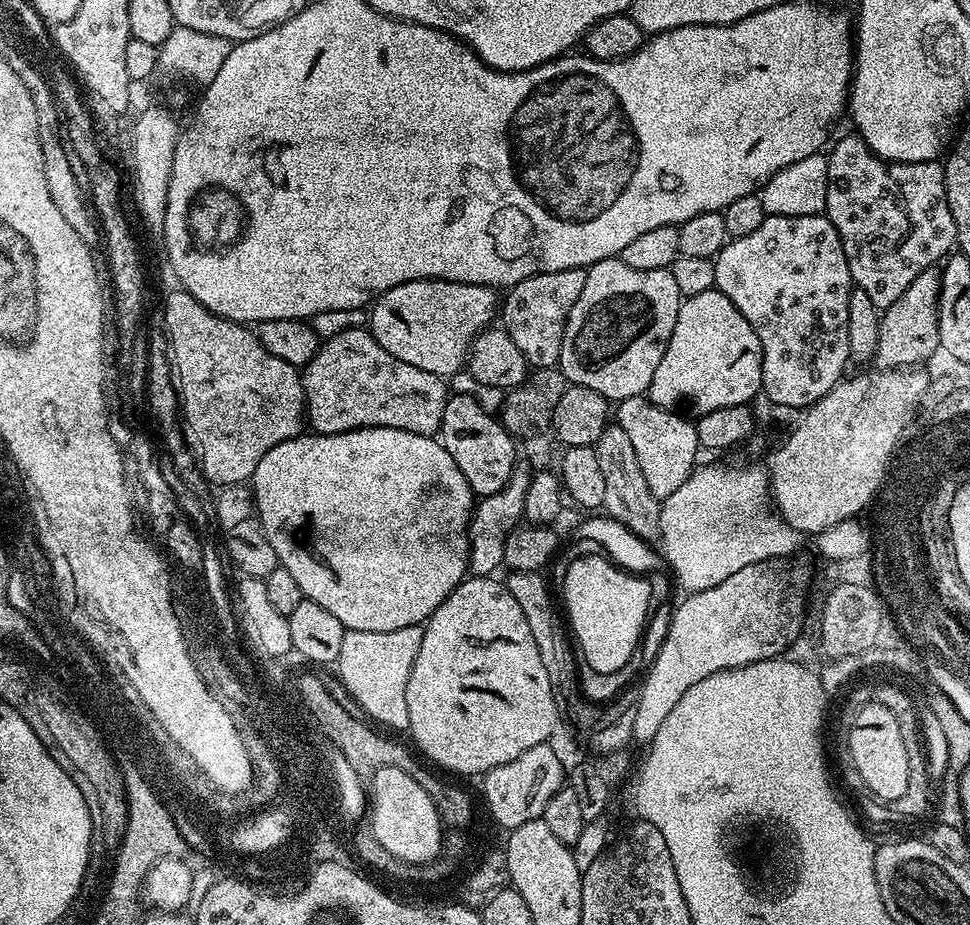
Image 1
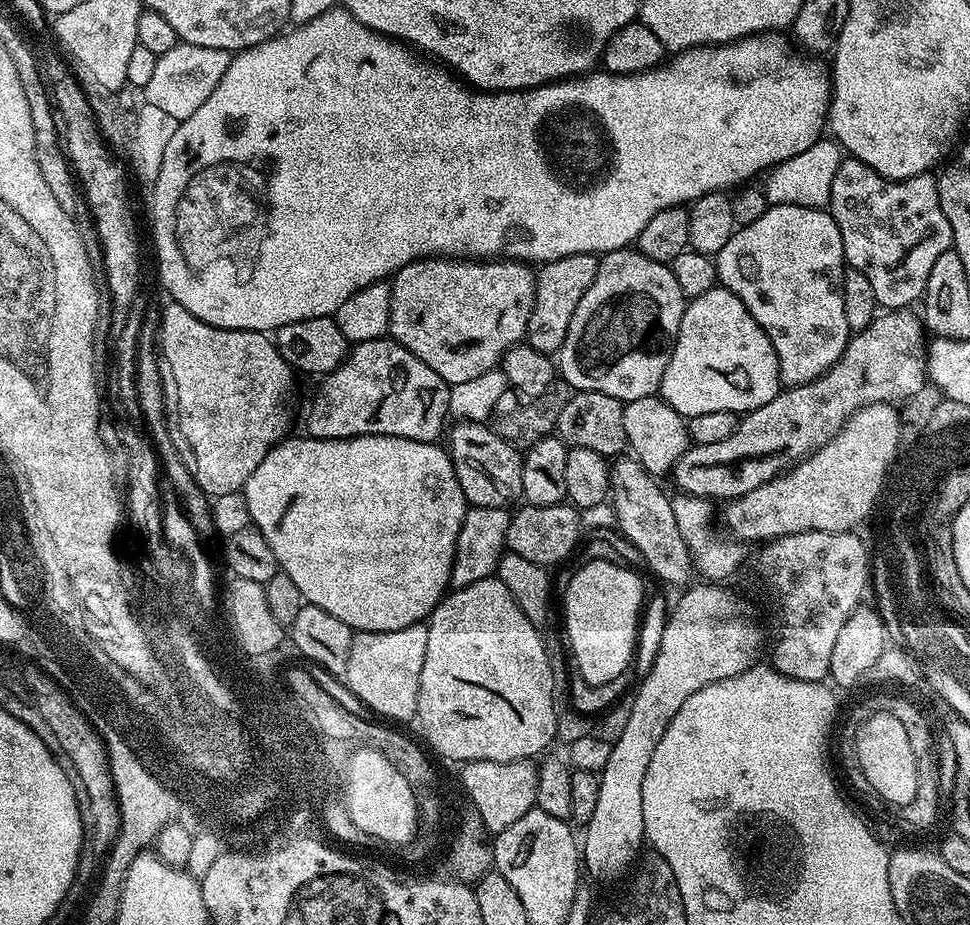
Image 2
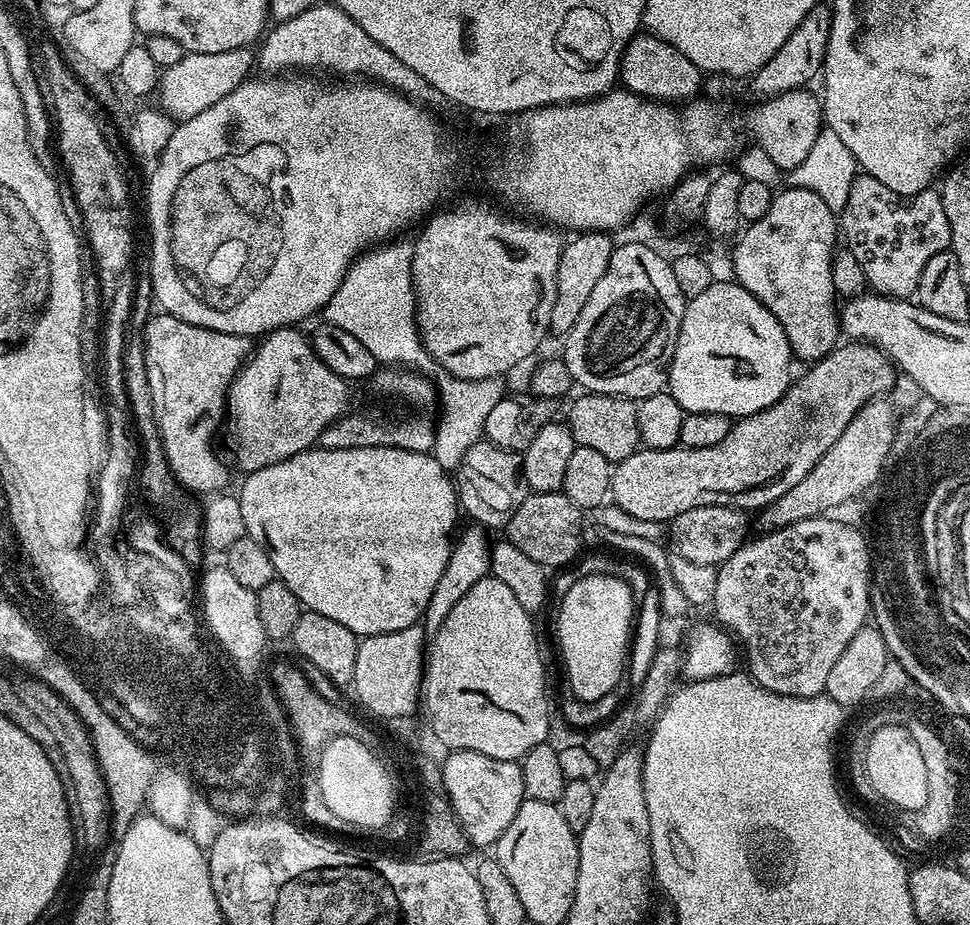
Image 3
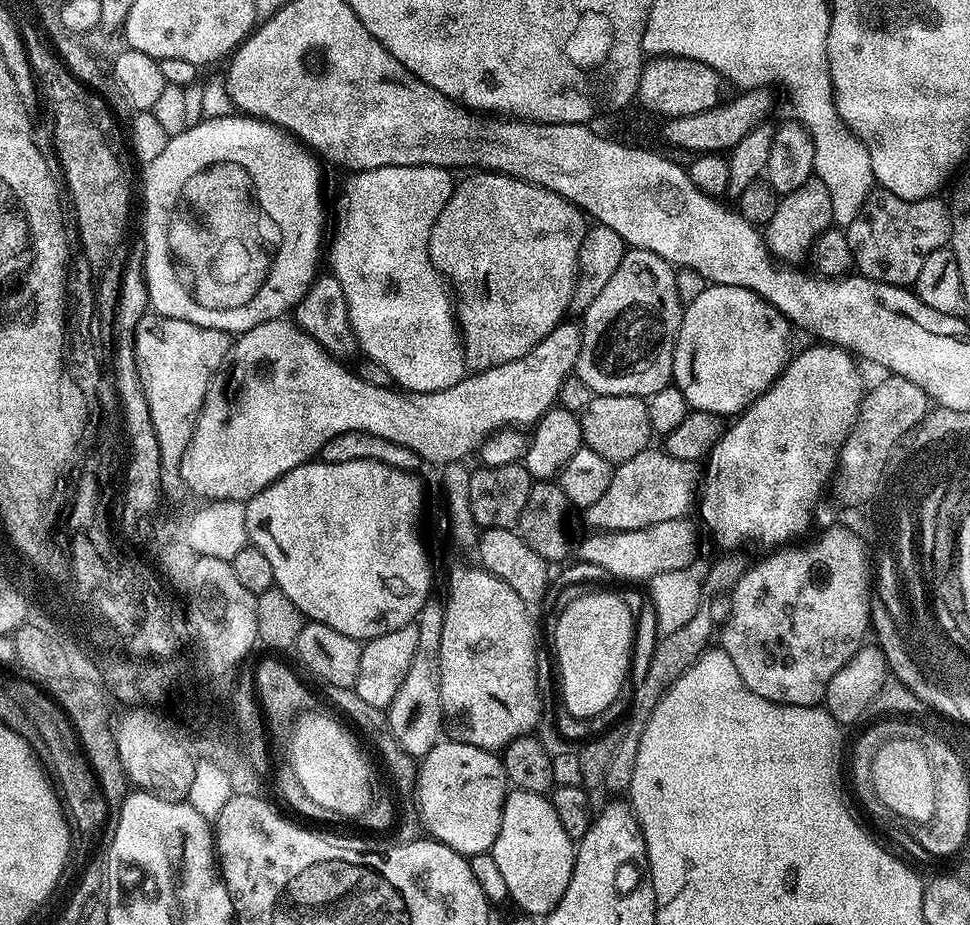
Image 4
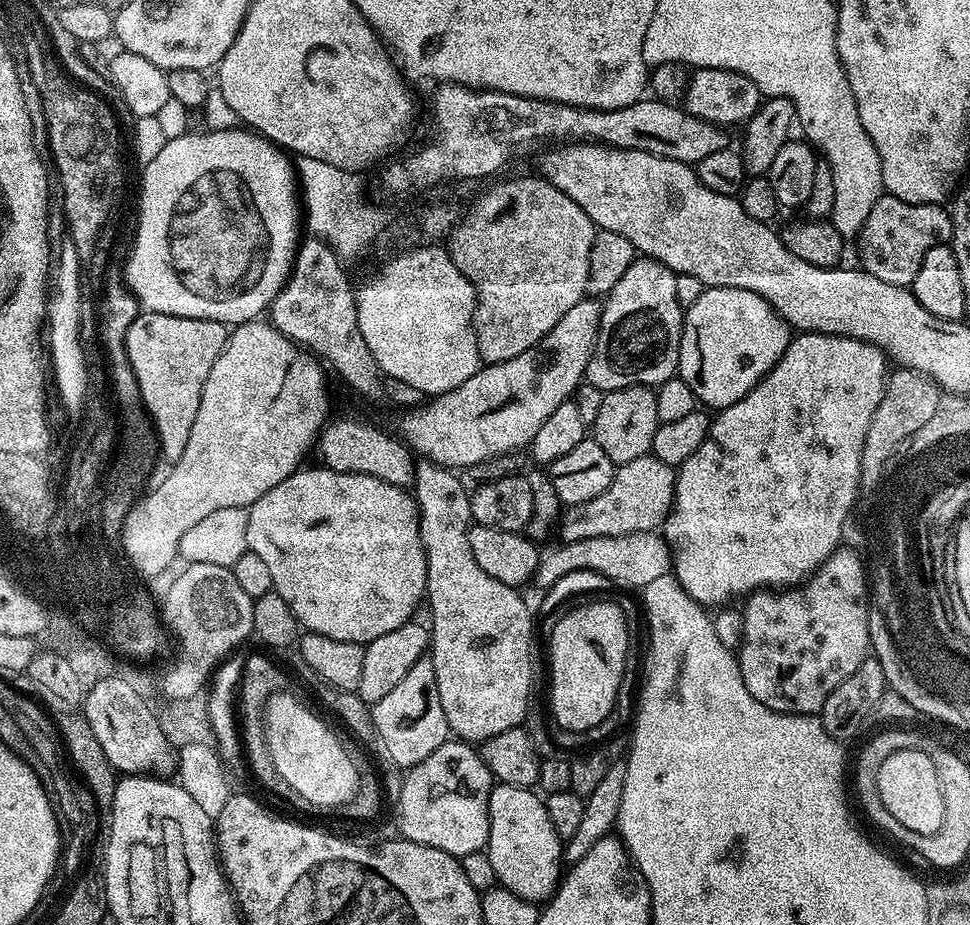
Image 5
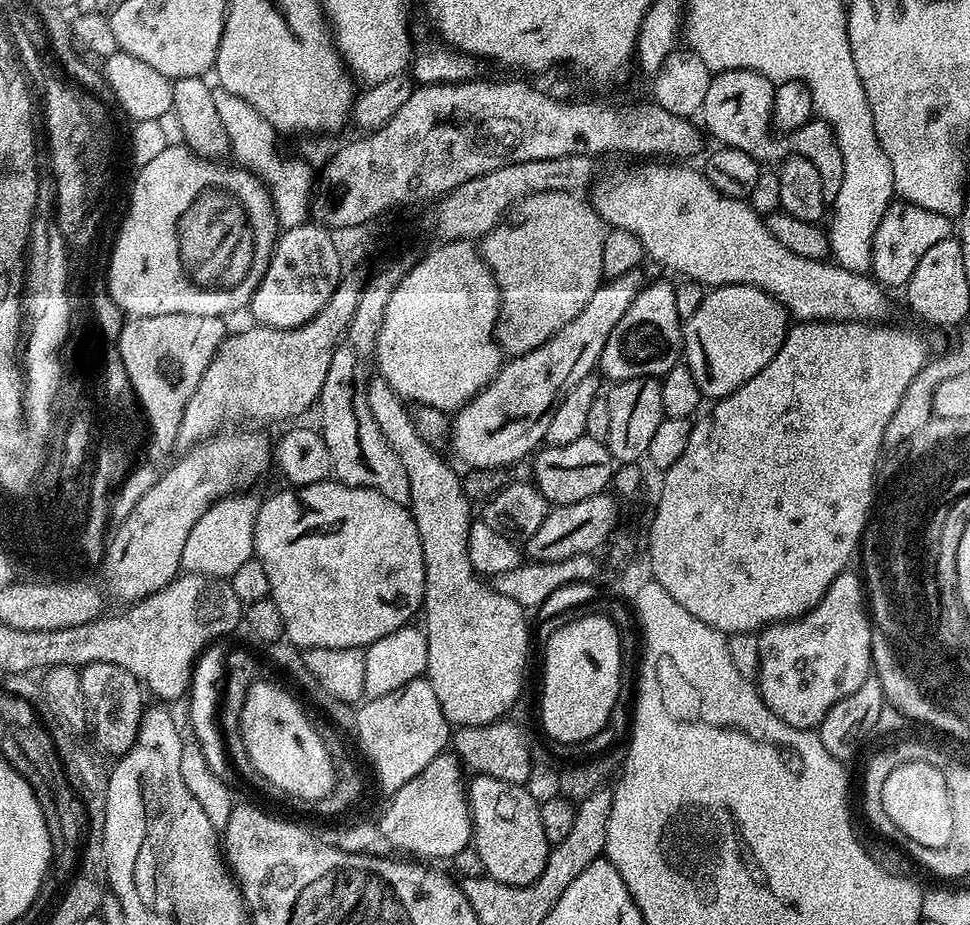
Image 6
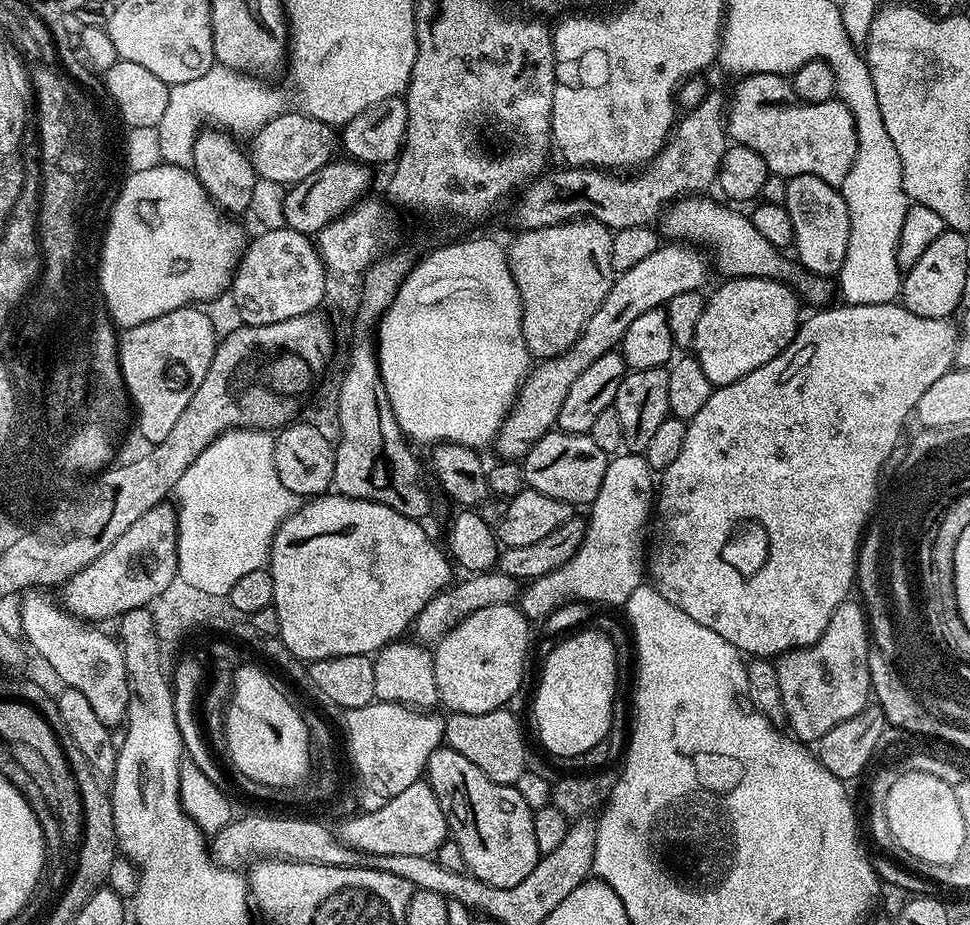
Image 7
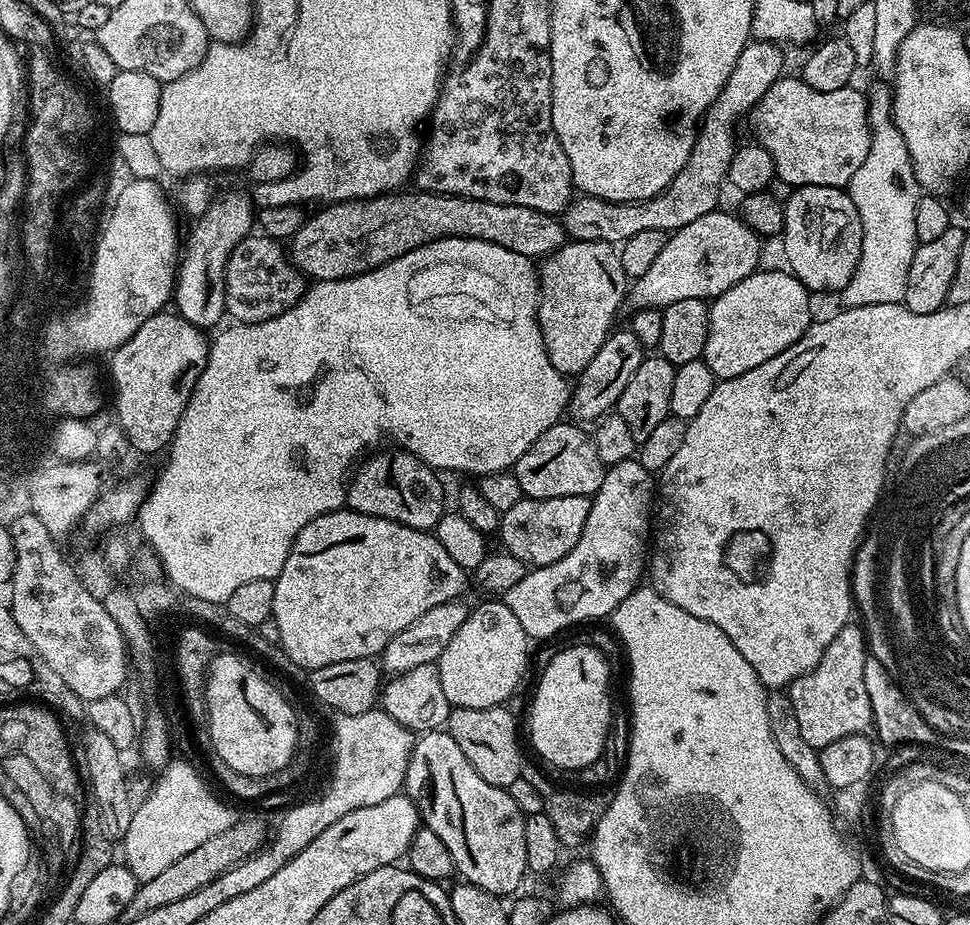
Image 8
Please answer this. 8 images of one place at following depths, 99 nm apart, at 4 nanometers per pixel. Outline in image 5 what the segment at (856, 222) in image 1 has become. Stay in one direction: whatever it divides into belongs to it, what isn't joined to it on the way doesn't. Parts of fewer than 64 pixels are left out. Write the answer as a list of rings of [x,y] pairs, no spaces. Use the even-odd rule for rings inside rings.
[[[885,194],[874,202],[854,244],[860,251],[859,267],[864,271],[882,282],[890,282],[890,286],[911,289],[918,266],[922,266],[922,258],[926,258],[926,253],[934,250],[934,246],[948,244],[951,239],[952,218],[947,207],[902,202],[902,198]]]

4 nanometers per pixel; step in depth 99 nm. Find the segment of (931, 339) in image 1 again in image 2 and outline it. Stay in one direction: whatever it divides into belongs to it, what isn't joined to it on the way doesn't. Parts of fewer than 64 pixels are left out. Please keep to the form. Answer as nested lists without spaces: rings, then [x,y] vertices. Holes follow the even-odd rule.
[[[888,310],[883,314],[877,315],[876,319],[870,322],[870,326],[866,326],[861,332],[855,333],[849,339],[846,350],[842,354],[842,358],[838,358],[838,362],[834,362],[834,366],[830,366],[830,370],[826,370],[826,374],[822,374],[814,382],[806,382],[799,384],[793,388],[785,387],[780,393],[776,395],[770,402],[766,402],[766,406],[758,406],[753,412],[747,413],[737,423],[734,434],[730,434],[730,438],[725,438],[723,442],[710,442],[709,444],[692,444],[682,454],[682,458],[678,458],[676,465],[672,467],[670,479],[680,487],[679,491],[686,496],[703,496],[709,502],[727,502],[736,500],[740,496],[750,494],[750,490],[758,490],[758,486],[762,486],[766,482],[770,482],[774,477],[779,476],[781,472],[788,471],[793,464],[799,460],[806,460],[813,452],[817,452],[823,444],[830,442],[830,438],[834,438],[834,434],[840,432],[846,421],[848,421],[854,413],[865,408],[867,404],[889,404],[897,402],[896,400],[907,401],[911,396],[921,390],[926,383],[926,373],[928,371],[928,364],[926,361],[926,329],[922,323],[921,317],[912,313],[912,310]]]

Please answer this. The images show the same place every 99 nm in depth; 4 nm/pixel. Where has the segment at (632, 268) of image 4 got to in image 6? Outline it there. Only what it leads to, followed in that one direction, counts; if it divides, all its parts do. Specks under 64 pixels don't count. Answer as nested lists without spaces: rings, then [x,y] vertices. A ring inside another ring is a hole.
[[[656,280],[653,282],[645,283],[644,287],[637,292],[634,302],[630,302],[630,310],[626,310],[626,314],[622,314],[622,318],[618,318],[618,326],[614,326],[614,330],[606,338],[606,346],[602,350],[600,355],[600,362],[598,365],[599,371],[603,373],[605,377],[609,376],[609,381],[619,382],[622,380],[629,380],[630,378],[646,378],[647,376],[654,376],[657,378],[663,378],[671,368],[675,368],[677,364],[682,360],[682,321],[678,314],[678,306],[674,306],[674,294],[676,293],[675,287],[670,283],[667,284],[664,280]]]

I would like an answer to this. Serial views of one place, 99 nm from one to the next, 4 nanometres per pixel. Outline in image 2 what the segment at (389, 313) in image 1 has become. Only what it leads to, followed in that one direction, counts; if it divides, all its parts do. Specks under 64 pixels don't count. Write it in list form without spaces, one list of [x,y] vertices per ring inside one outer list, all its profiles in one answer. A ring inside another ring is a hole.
[[[429,258],[427,260],[415,260],[406,266],[402,266],[402,270],[398,270],[395,276],[391,277],[390,314],[388,315],[387,335],[406,350],[410,350],[410,354],[422,358],[422,362],[426,362],[426,366],[430,366],[430,370],[434,370],[434,374],[438,374],[450,386],[461,384],[462,382],[470,382],[474,378],[482,378],[482,374],[493,371],[503,361],[505,354],[514,345],[521,343],[527,337],[528,323],[530,322],[532,307],[534,306],[535,293],[536,272],[527,263],[519,260],[504,258],[492,258],[487,262],[484,260],[469,260],[467,258]]]

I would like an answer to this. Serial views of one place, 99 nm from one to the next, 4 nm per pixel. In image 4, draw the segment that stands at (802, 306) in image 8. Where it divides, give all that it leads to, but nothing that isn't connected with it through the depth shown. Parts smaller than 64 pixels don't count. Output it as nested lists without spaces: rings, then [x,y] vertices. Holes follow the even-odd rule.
[[[714,284],[706,286],[680,317],[680,329],[674,350],[672,378],[682,390],[689,409],[698,412],[739,414],[753,404],[780,377],[790,359],[788,352],[790,322],[773,304],[767,304],[756,292],[742,286]]]

